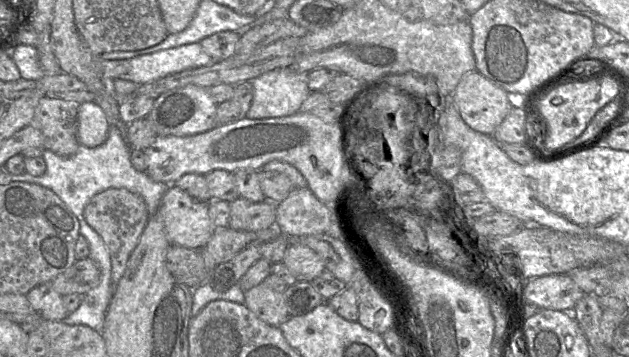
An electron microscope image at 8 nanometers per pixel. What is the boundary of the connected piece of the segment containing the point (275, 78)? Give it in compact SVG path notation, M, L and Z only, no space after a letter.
M277 68L254 78L253 100L246 117L276 118L295 114L310 94L308 73Z

